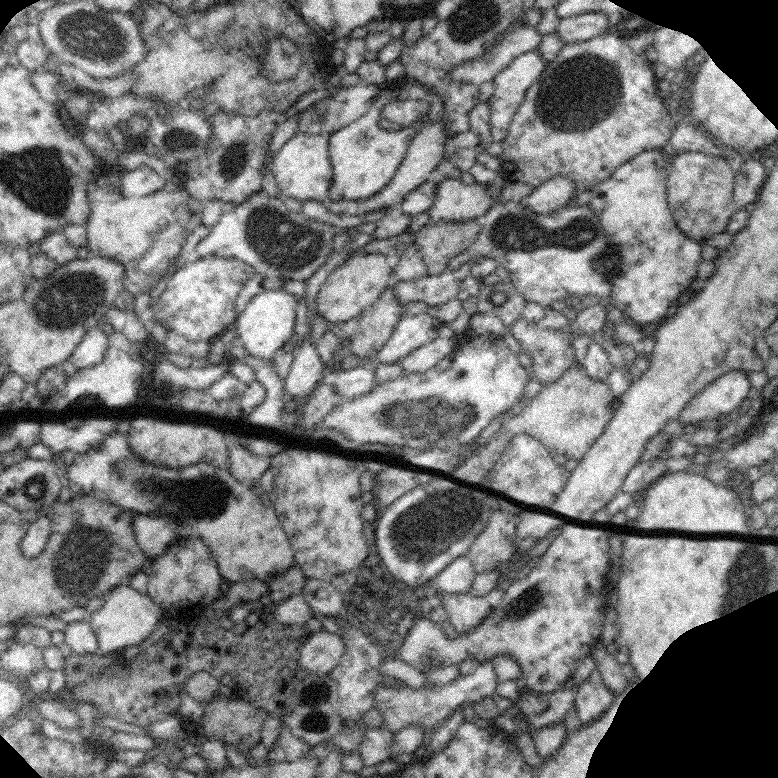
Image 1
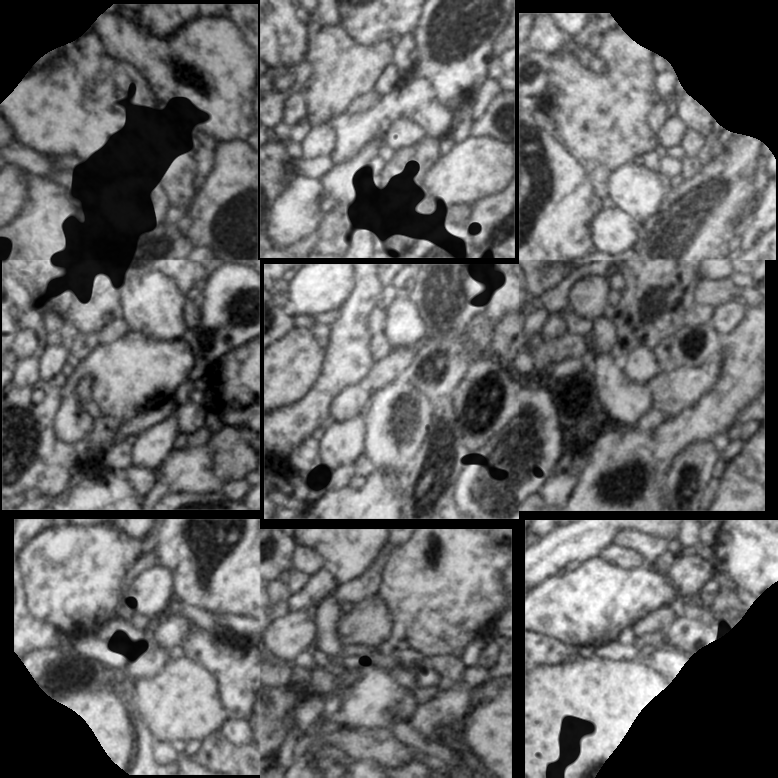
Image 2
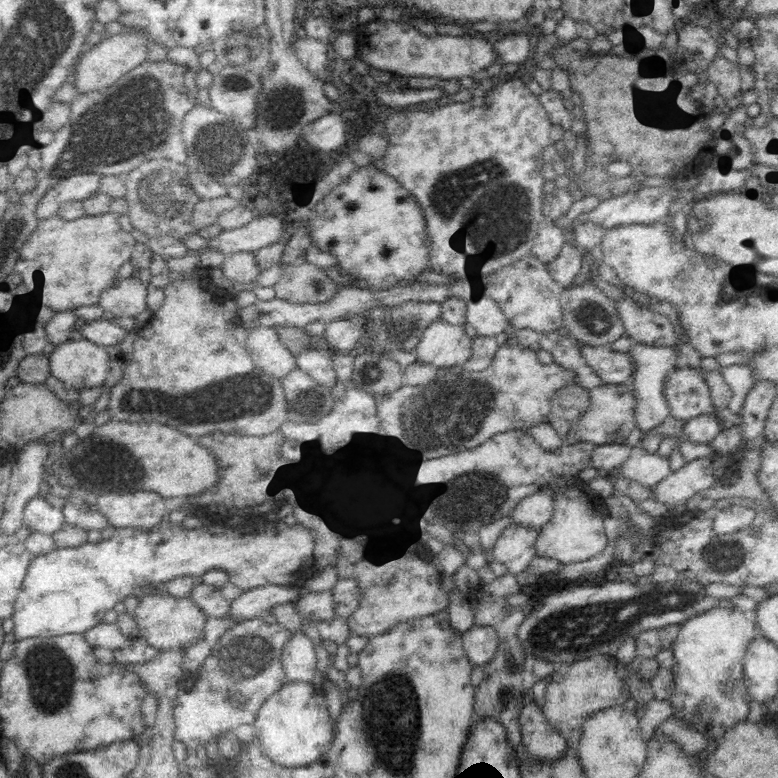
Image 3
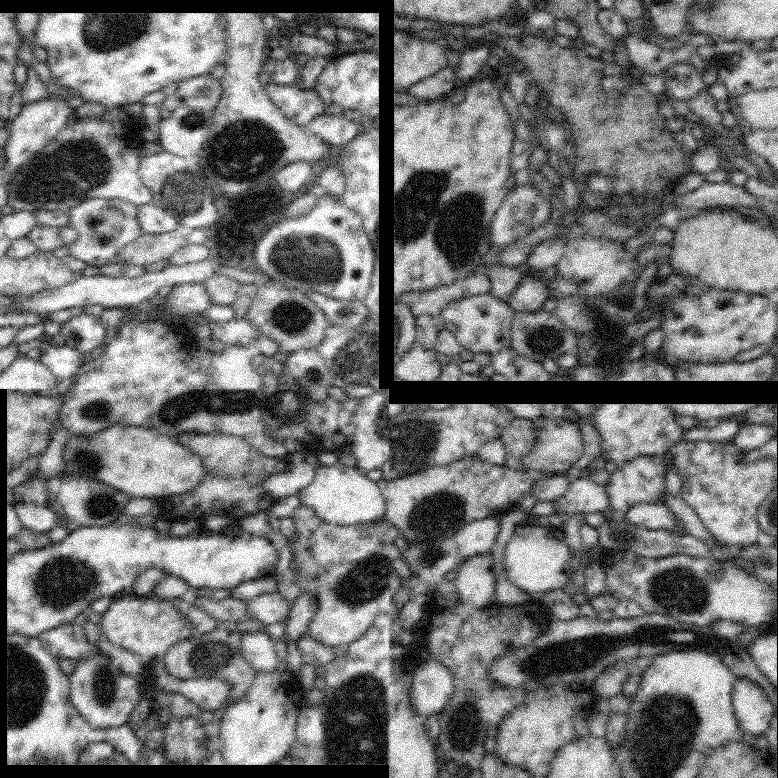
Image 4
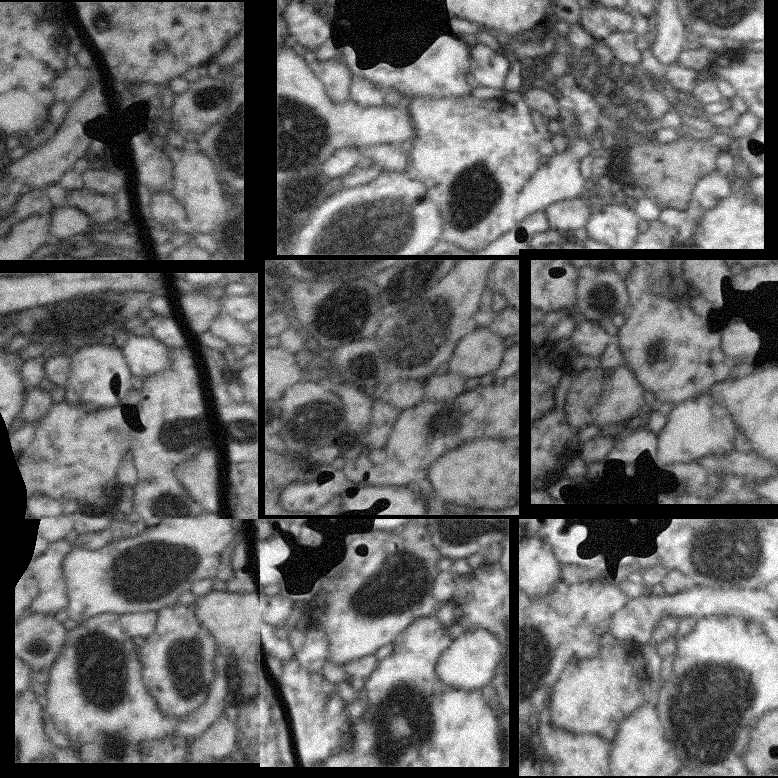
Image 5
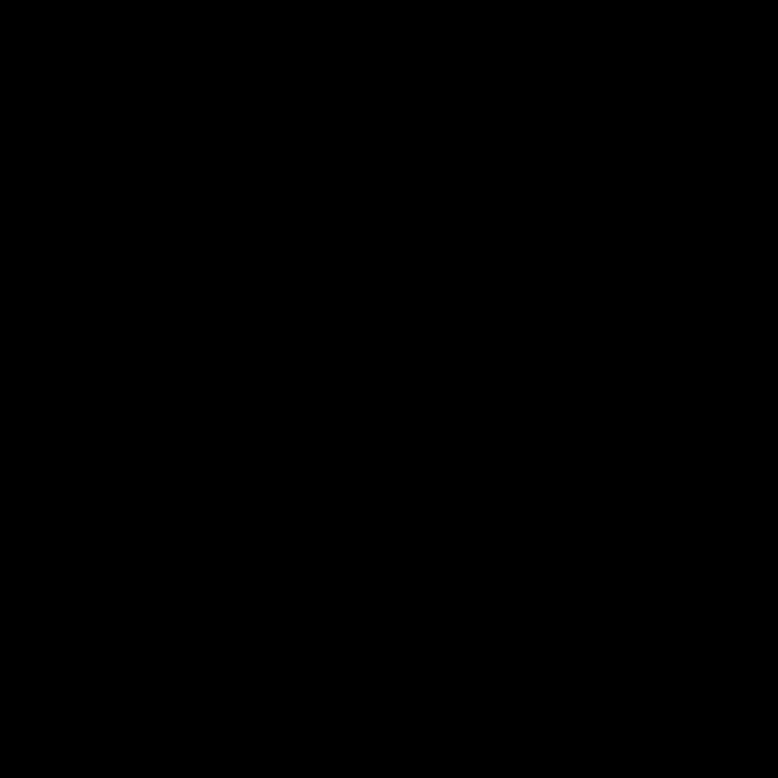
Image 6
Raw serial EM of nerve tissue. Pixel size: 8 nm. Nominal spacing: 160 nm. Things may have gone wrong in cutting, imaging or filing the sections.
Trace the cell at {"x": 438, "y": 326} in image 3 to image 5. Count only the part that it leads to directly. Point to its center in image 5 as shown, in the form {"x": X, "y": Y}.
{"x": 481, "y": 352}

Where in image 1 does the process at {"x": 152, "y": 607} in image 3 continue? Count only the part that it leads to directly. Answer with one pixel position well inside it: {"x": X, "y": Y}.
{"x": 43, "y": 327}

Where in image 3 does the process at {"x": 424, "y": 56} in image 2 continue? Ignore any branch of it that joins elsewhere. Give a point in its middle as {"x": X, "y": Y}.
{"x": 67, "y": 592}

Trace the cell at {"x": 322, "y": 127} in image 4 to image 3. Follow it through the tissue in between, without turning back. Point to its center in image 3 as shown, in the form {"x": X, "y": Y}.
{"x": 404, "y": 98}

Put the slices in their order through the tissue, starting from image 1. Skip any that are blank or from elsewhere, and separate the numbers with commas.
1, 2, 5, 4, 3

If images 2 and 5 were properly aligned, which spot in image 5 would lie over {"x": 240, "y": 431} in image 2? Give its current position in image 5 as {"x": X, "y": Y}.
{"x": 558, "y": 416}

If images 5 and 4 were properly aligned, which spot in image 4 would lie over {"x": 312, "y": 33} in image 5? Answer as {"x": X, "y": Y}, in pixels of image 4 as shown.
{"x": 262, "y": 65}

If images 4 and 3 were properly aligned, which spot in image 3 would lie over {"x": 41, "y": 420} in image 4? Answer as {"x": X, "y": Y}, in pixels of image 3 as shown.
{"x": 77, "y": 424}

